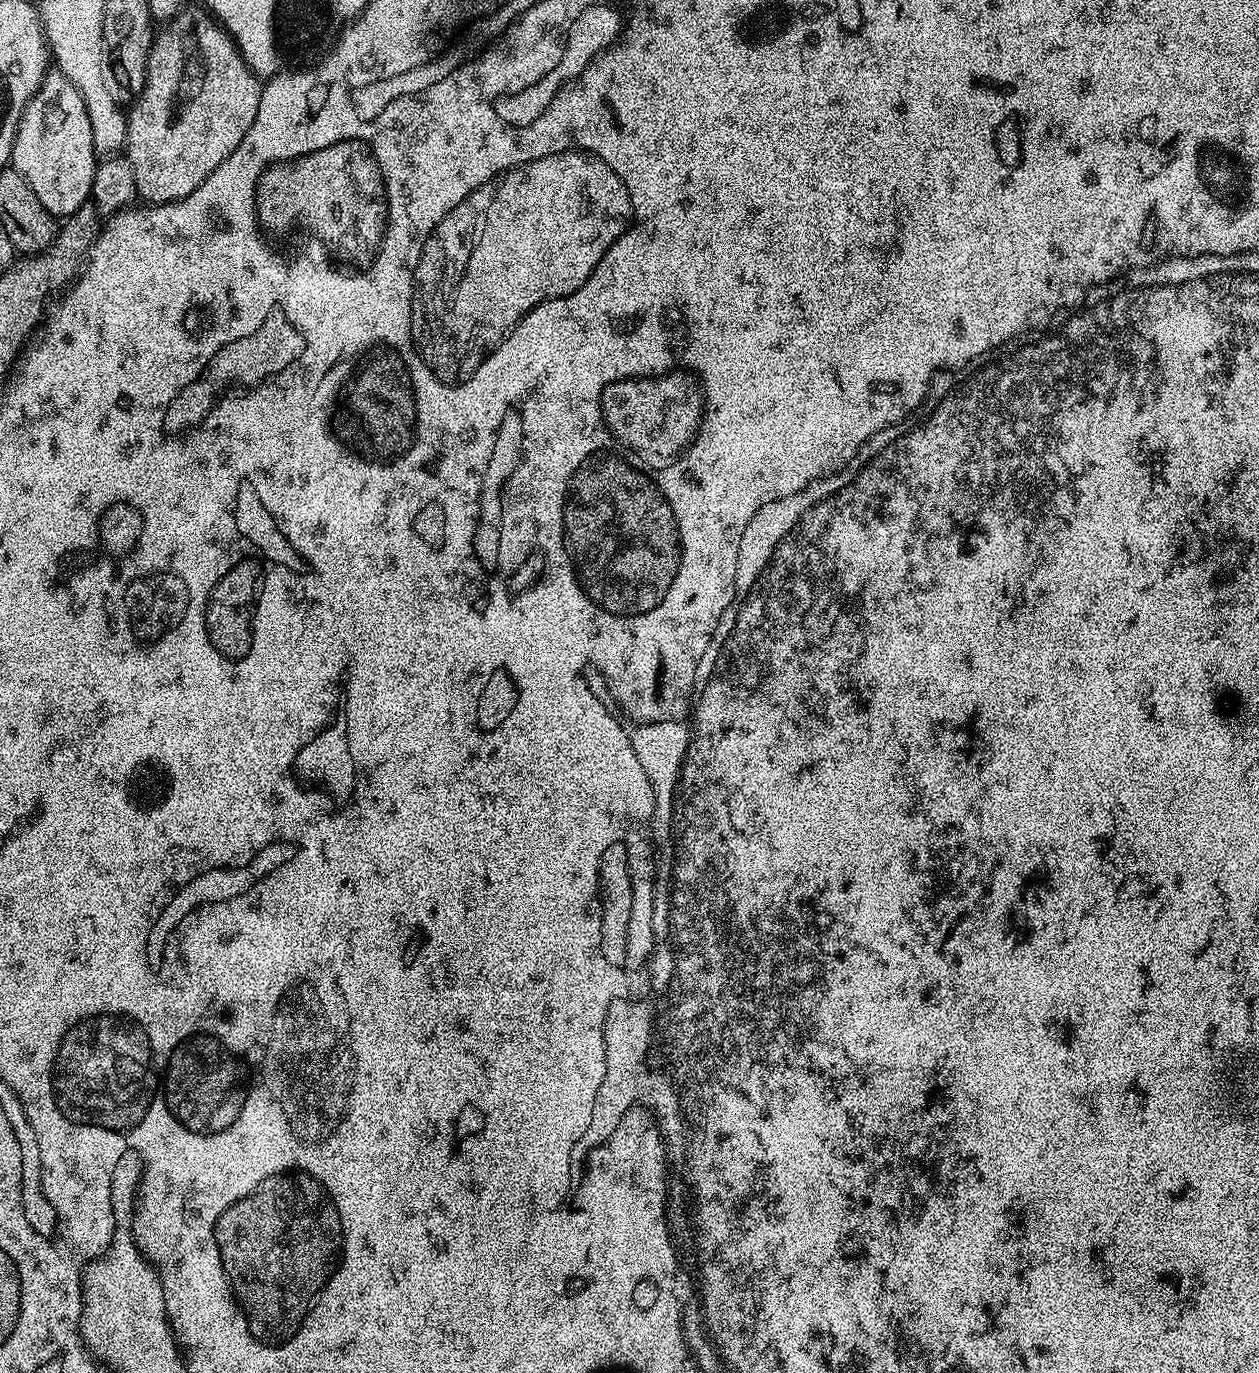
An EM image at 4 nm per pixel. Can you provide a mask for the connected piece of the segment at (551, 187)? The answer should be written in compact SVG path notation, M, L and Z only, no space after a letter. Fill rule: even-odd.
M569 150L550 154L538 158L534 162L526 162L518 165L517 168L509 168L506 172L501 172L494 179L486 181L478 190L474 190L438 226L428 235L428 240L424 244L424 249L420 255L420 261L416 267L416 286L412 298L412 321L408 323L408 348L412 348L412 356L420 360L424 372L440 384L440 388L468 388L468 380L472 380L472 368L488 356L488 348L512 328L512 323L518 322L527 312L534 310L543 300L555 300L557 296L569 296L574 290L578 290L590 278L594 266L602 262L602 254L610 250L610 246L618 237L629 231L633 223L634 213L632 211L632 195L628 193L627 186L618 178L614 170L606 166L596 156L587 150Z

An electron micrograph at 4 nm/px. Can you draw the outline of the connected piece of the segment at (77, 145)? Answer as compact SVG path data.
M49 71L24 108L16 143L12 145L11 167L26 178L30 190L38 194L38 202L46 206L50 215L66 218L89 203L97 163L90 114L86 114L82 94L60 71Z

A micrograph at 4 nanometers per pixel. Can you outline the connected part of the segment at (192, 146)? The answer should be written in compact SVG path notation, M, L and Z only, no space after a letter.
M203 7L194 8L179 12L161 27L164 28L161 32L159 29L155 33L144 88L135 97L136 105L126 112L126 155L134 170L136 195L149 205L169 204L186 198L186 194L194 194L208 175L238 150L238 142L246 138L246 130L250 130L262 98L261 77L248 67L232 35Z

